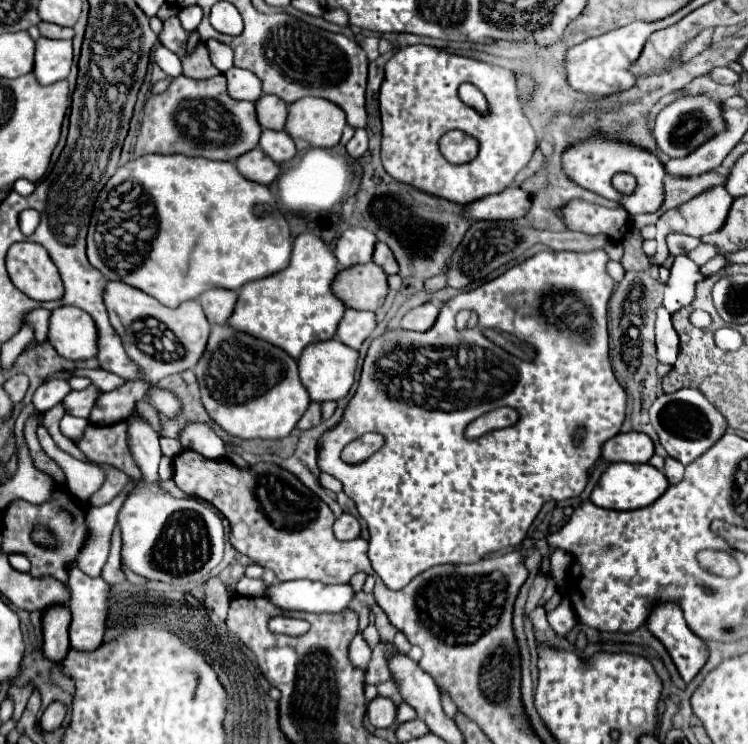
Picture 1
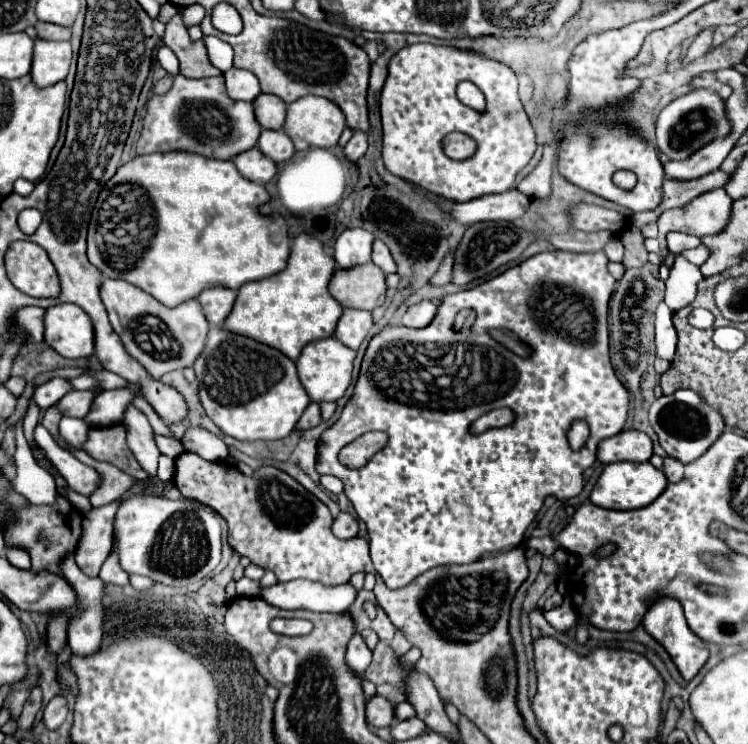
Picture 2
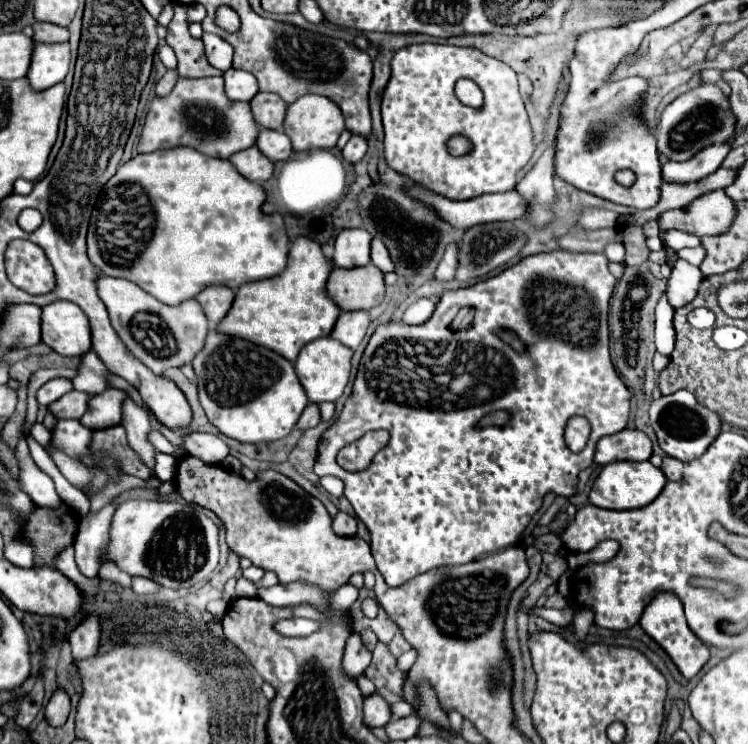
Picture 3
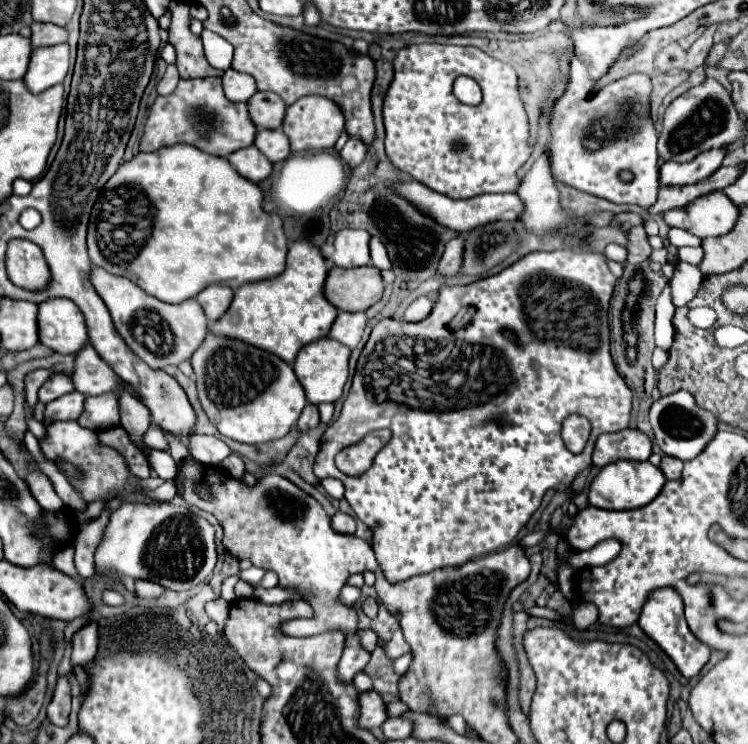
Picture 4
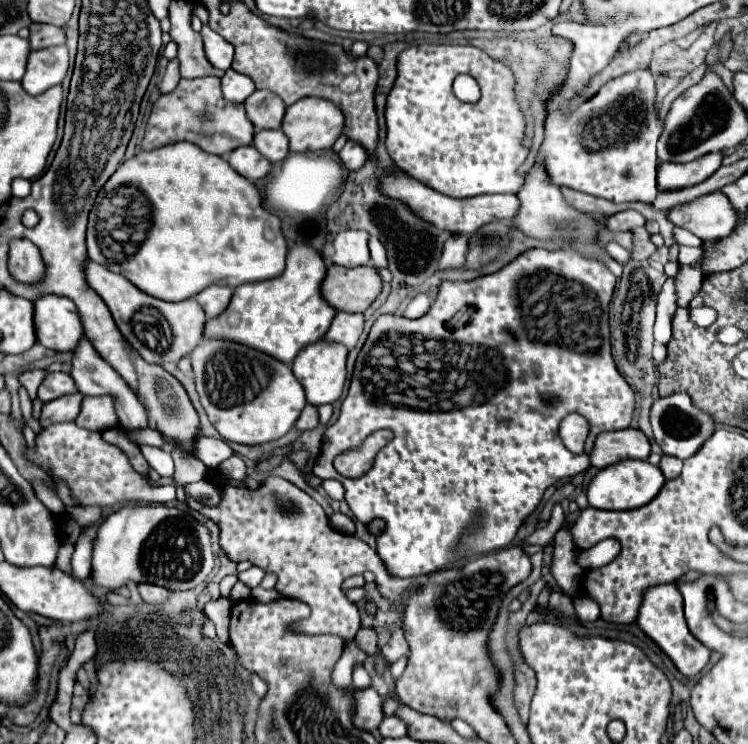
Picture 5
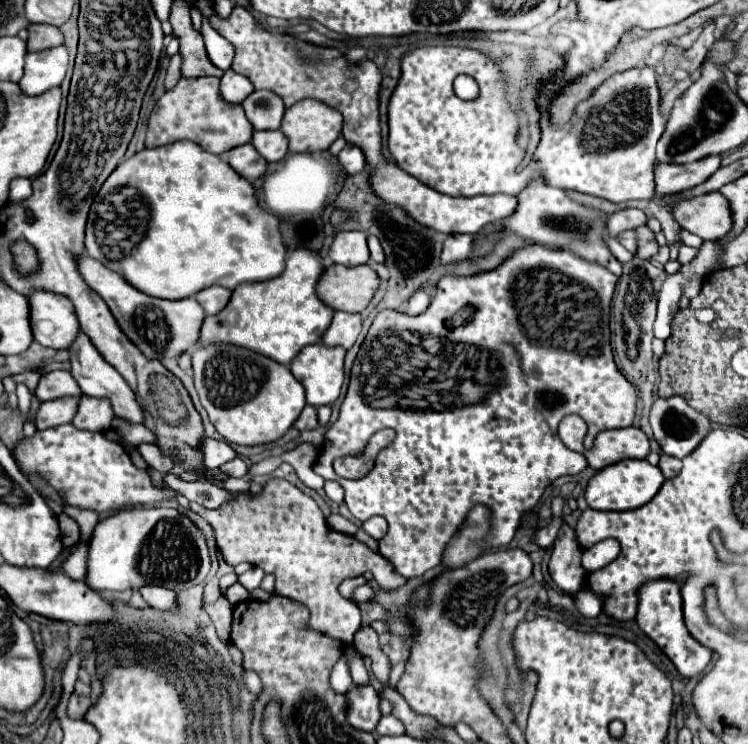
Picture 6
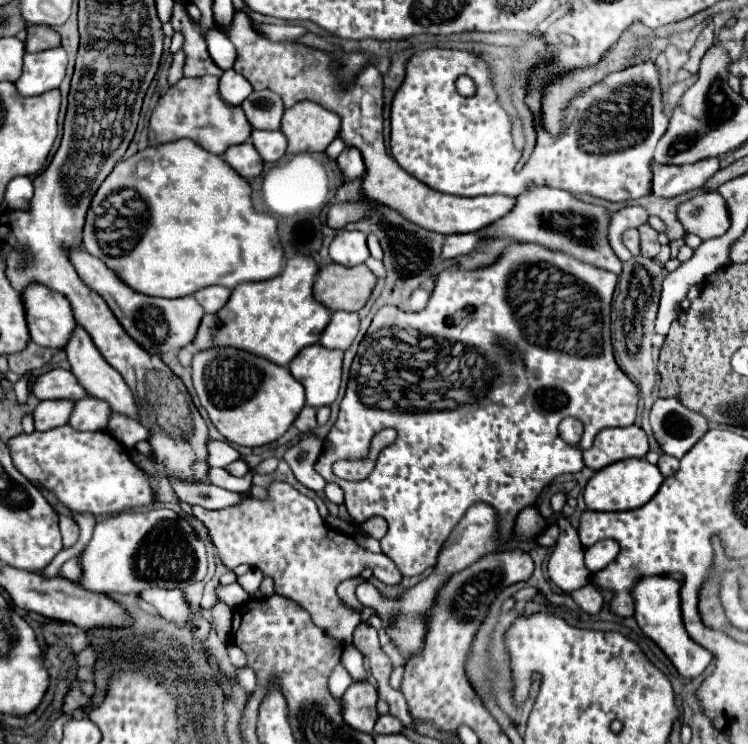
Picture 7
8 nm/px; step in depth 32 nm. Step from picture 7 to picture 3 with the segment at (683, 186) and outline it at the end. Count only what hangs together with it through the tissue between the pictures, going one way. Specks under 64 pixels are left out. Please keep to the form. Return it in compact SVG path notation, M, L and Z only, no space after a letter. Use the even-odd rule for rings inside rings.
M732 140L728 144L714 144L712 148L704 148L704 152L698 152L692 156L692 160L686 162L672 162L668 160L662 166L662 174L666 182L696 182L714 170L720 168L722 160L732 148Z

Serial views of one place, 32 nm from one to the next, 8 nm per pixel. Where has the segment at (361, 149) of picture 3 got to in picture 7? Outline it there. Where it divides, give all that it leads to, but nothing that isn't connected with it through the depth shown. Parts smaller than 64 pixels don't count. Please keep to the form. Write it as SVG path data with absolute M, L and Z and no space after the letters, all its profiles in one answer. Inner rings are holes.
M344 148L342 154L336 158L336 162L344 174L344 180L354 180L366 172L364 160L358 148Z

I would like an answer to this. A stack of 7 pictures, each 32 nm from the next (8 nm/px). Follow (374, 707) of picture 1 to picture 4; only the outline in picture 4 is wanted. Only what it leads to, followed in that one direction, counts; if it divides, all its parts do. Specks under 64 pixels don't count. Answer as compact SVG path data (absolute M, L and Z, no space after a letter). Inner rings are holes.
M364 692L360 694L360 726L362 728L378 728L388 718L386 702L378 692Z

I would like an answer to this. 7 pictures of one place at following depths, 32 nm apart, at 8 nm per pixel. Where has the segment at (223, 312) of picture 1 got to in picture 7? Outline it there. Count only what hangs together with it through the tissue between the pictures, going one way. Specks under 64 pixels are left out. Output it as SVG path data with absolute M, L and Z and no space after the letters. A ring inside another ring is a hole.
M208 286L208 288L202 288L194 294L194 298L200 302L200 306L212 314L212 312L218 312L230 298L230 290L224 288L224 286Z

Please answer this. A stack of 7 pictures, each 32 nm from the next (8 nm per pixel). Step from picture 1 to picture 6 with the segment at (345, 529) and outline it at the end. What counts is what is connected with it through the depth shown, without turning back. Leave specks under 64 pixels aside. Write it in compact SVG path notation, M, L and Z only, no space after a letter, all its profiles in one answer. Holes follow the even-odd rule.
M332 514L330 518L328 518L328 524L334 528L334 530L338 530L338 532L344 532L344 534L356 534L356 526L354 526L354 522L350 522L348 518L344 518L344 516L340 516L340 514Z

